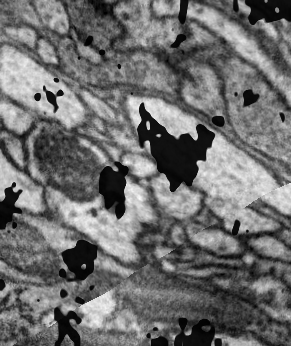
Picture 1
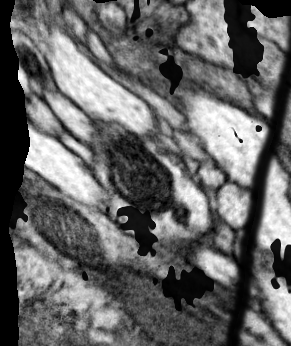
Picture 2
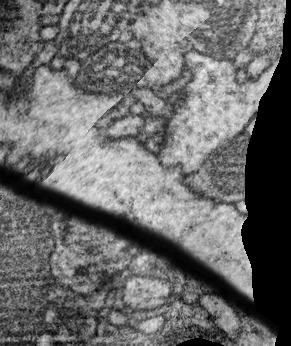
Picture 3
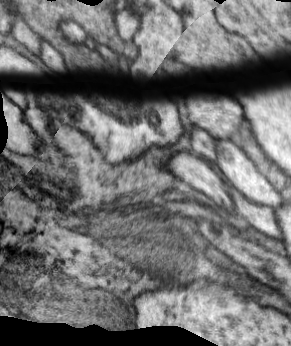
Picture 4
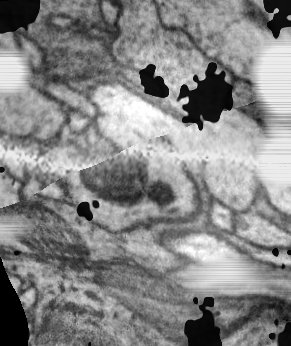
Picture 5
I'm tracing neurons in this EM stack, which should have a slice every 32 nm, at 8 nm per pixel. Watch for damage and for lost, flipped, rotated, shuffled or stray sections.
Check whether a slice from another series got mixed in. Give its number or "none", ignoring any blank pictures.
3

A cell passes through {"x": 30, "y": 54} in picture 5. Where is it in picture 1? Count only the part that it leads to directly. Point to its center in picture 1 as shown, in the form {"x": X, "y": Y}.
{"x": 46, "y": 49}

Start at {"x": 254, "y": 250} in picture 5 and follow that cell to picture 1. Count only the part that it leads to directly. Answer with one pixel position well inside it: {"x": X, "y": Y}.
{"x": 267, "y": 245}

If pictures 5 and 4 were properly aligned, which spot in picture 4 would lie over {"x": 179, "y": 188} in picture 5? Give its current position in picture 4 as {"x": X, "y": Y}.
{"x": 164, "y": 111}

